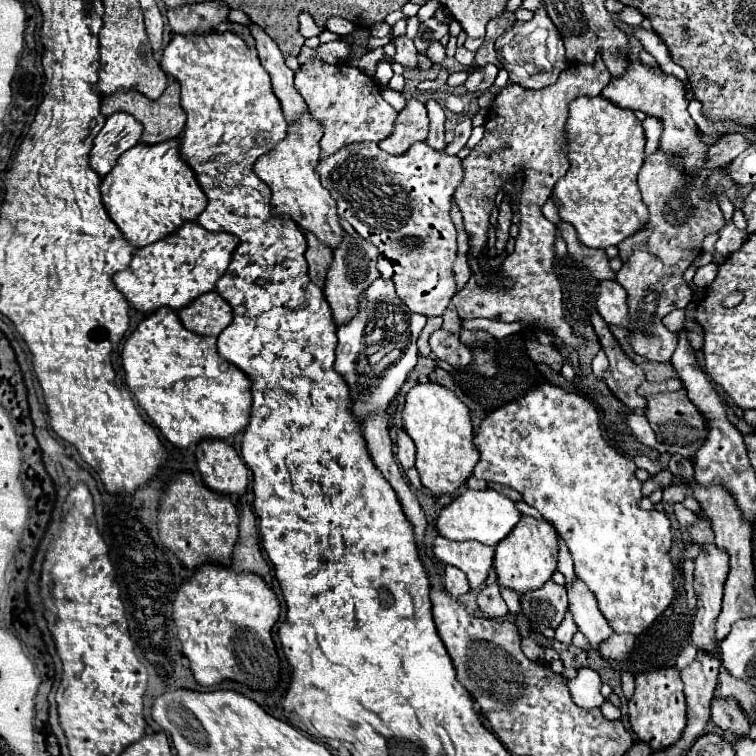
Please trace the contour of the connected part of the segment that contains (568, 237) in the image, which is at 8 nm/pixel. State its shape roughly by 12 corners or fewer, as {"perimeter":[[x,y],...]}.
{"perimeter":[[567,222],[557,226],[567,252],[587,266],[595,280],[615,280],[605,250],[587,248]]}

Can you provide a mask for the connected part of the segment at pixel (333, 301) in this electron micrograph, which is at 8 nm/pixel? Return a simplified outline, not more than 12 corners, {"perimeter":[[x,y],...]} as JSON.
{"perimeter":[[343,232],[327,270],[325,300],[337,324],[379,278],[377,248]]}

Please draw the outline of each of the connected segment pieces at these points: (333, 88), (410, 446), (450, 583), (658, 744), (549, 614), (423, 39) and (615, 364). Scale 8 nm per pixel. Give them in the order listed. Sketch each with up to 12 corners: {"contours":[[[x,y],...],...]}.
{"contours":[[[311,60],[295,90],[323,122],[321,156],[383,142],[397,112],[373,78]],[[405,430],[397,434],[397,458],[405,470],[415,466],[415,444]],[[445,566],[445,590],[455,598],[469,592],[467,576]],[[679,670],[635,678],[629,722],[665,750],[681,738],[687,706]],[[555,582],[521,596],[523,614],[557,628],[567,592]],[[435,18],[419,24],[415,48],[425,52],[431,42],[449,34],[449,26]],[[595,310],[591,324],[609,358],[603,376],[627,408],[645,412],[643,370],[623,354]]]}

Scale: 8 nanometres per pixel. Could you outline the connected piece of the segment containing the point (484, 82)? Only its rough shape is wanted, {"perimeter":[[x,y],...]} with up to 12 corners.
{"perimeter":[[495,64],[475,68],[465,80],[472,94],[489,90],[499,72]]}

